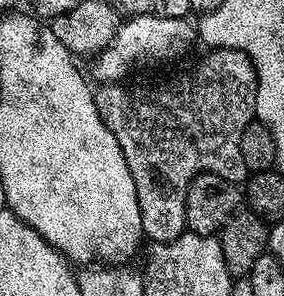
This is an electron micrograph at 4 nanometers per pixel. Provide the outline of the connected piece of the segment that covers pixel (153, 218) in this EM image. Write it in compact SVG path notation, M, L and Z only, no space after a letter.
M215 48L207 51L207 56L195 66L191 72L170 80L167 84L158 84L155 88L129 88L126 82L106 82L101 85L102 89L94 92L94 101L102 115L102 121L108 126L108 130L114 132L116 142L120 142L120 150L124 150L124 158L128 162L128 170L132 170L132 182L136 182L136 198L140 202L140 218L142 219L142 234L147 241L154 240L155 245L169 244L183 232L187 231L186 226L186 195L192 178L196 178L202 172L211 172L225 180L242 182L247 179L248 173L244 166L244 158L240 155L240 134L255 123L254 103L256 102L256 90L258 89L258 75L252 61L240 50L231 48Z

